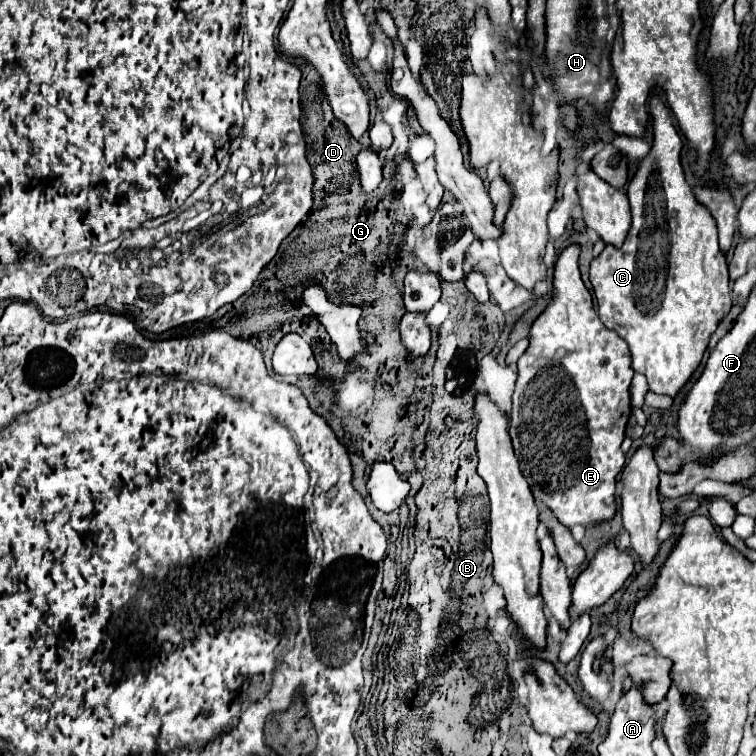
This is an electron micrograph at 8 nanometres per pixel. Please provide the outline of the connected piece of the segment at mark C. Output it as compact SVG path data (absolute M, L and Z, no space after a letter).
M658 96L650 102L654 120L654 142L646 160L628 184L628 198L632 208L632 228L622 248L606 246L604 252L592 260L590 282L598 298L598 316L606 328L618 332L632 352L632 366L644 374L650 390L676 398L690 376L702 362L710 336L718 322L730 312L732 298L728 288L728 264L718 246L718 232L710 212L694 198L680 164L682 140L672 126L672 120Z

